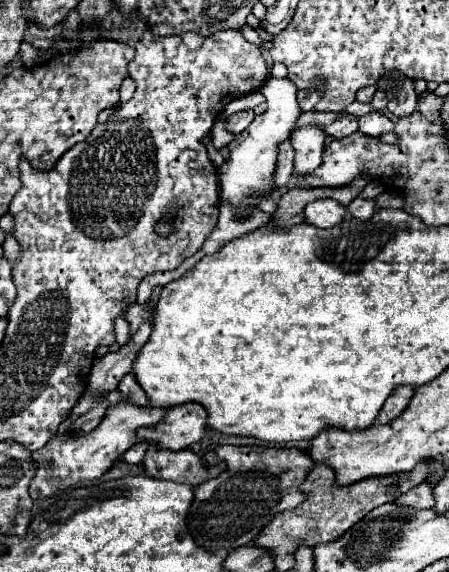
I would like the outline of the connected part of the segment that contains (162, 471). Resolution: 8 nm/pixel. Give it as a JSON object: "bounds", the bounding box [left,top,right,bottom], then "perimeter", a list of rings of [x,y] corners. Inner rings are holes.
{"bounds":[143,447,223,487],"perimeter":[[[151,447],[149,453],[145,455],[143,465],[149,477],[187,483],[193,487],[223,471],[223,465],[205,467],[201,457],[189,449],[175,453],[175,451]]]}

